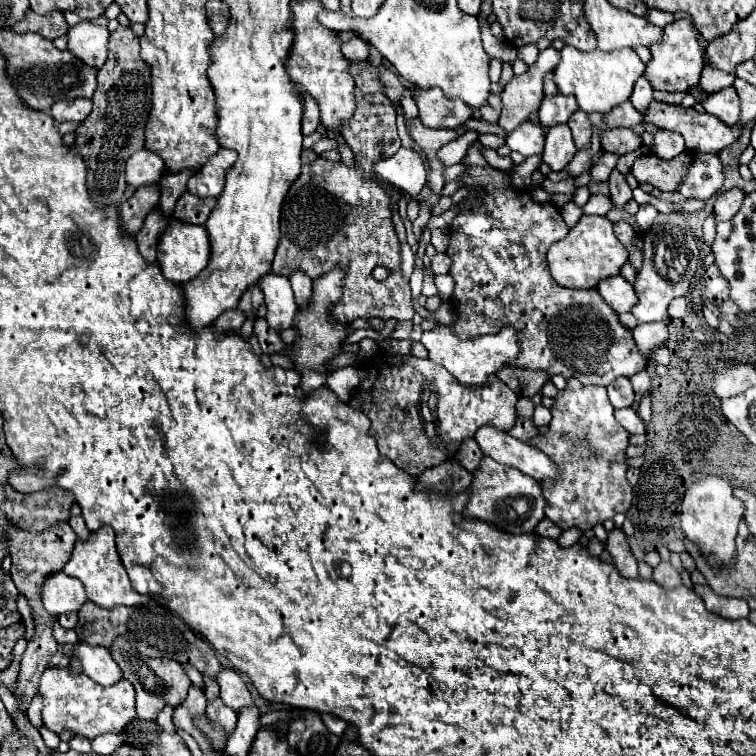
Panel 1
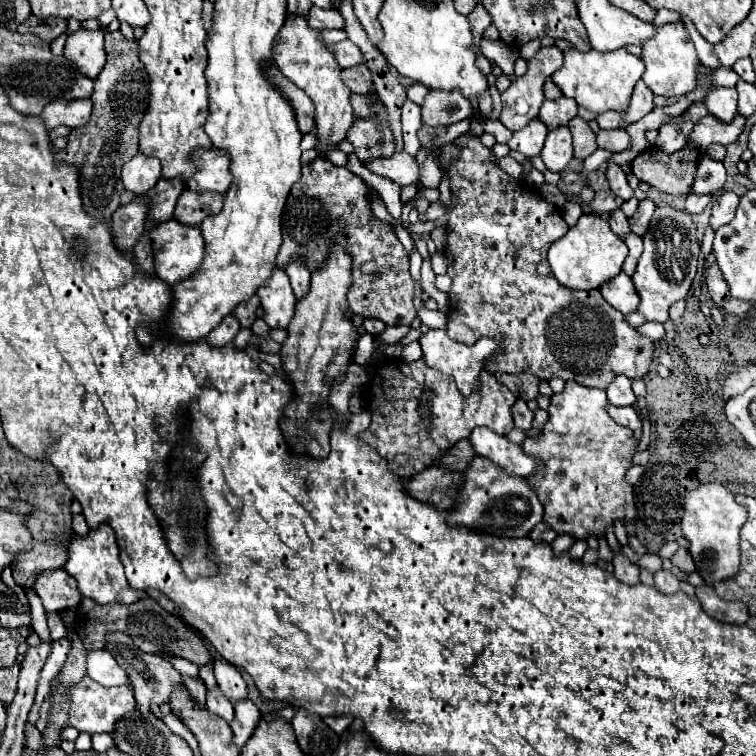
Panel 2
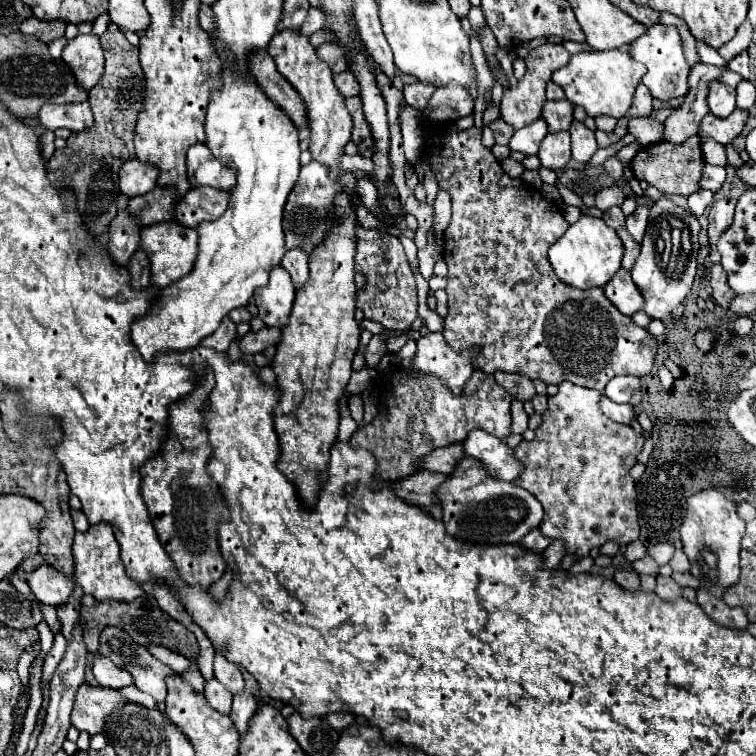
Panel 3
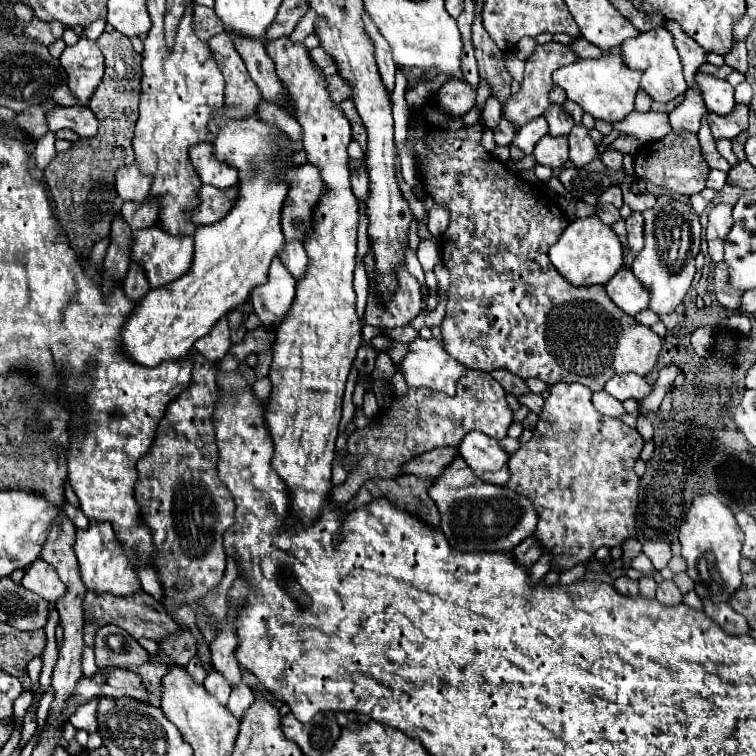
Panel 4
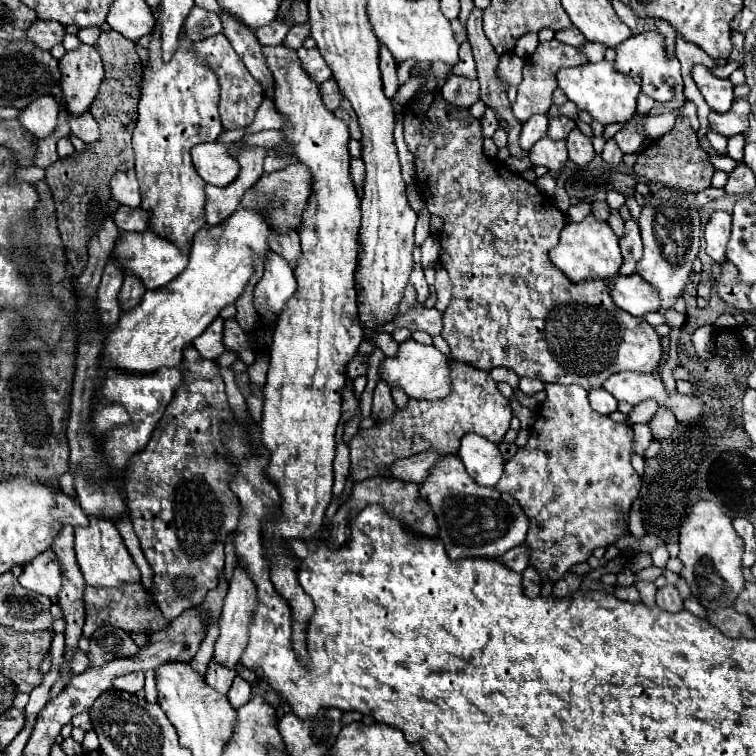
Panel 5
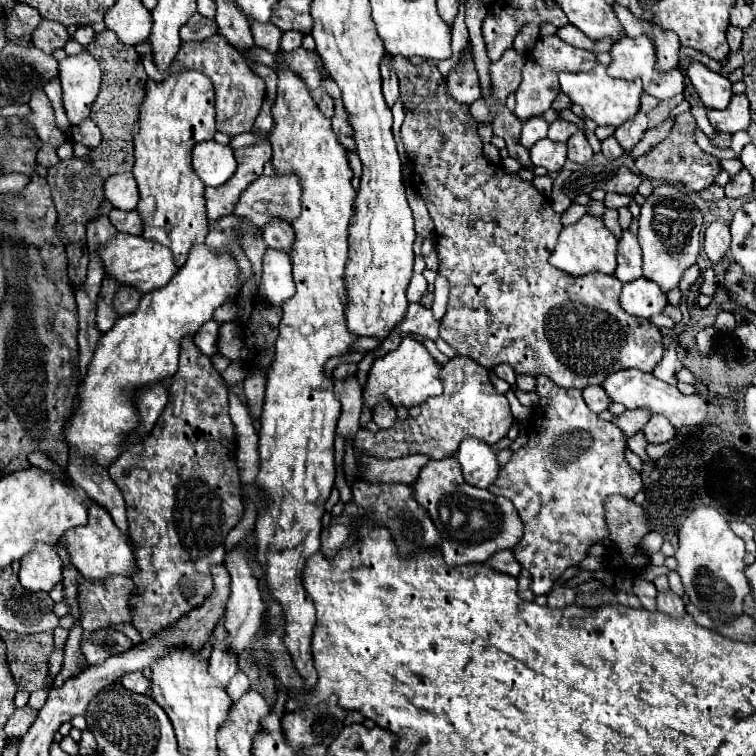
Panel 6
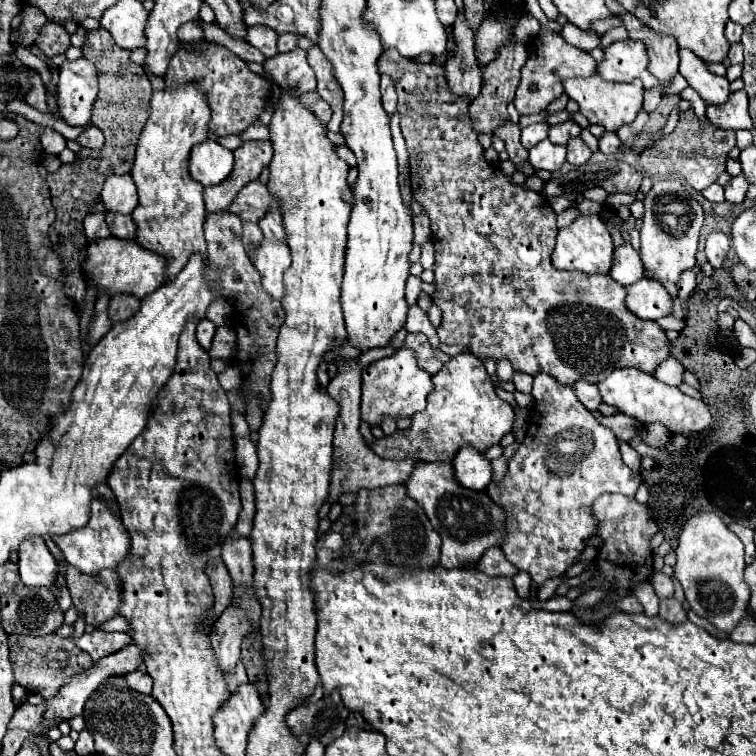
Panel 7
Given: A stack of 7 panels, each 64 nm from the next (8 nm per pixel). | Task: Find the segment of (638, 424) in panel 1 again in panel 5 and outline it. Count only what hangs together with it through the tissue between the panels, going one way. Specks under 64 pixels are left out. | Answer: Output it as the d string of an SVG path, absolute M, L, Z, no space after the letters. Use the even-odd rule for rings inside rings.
M604 388L588 390L588 400L590 400L590 406L592 406L596 412L600 412L600 414L616 412L616 400L614 400L612 394L608 394Z

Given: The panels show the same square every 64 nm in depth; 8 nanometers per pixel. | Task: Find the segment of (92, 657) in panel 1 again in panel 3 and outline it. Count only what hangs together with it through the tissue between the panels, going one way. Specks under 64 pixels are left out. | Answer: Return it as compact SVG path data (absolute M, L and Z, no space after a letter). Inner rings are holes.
M96 654L96 660L94 660L94 668L92 668L96 680L100 686L106 686L106 688L114 688L114 690L120 690L124 686L130 686L134 684L134 678L130 672L126 672L124 668L118 668L114 666L108 658L104 656L98 656Z

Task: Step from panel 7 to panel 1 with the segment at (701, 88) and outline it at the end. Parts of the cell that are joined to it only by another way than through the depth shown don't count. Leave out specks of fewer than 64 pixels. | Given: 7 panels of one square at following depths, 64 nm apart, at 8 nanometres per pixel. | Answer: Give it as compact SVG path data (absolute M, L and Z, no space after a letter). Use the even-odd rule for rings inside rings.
M734 86L710 94L702 102L702 106L704 106L704 110L708 110L708 114L714 114L728 126L734 126L740 120L740 98L738 98Z

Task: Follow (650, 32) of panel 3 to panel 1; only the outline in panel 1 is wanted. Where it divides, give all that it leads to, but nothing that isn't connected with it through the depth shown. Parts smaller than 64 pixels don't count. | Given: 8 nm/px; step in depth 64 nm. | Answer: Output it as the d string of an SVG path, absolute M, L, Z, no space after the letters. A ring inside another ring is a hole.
M676 20L674 24L668 24L664 28L662 40L658 44L650 46L650 62L646 64L644 76L652 84L654 90L664 90L664 92L690 92L698 80L700 72L704 68L704 56L702 48L698 44L698 32L692 24L686 20Z

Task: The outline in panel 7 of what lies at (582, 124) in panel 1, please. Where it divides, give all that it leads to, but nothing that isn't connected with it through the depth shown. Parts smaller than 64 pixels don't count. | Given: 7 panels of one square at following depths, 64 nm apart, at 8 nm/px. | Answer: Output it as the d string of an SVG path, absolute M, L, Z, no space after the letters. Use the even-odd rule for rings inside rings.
M578 136L578 138L572 138L570 142L568 142L568 156L566 156L566 162L568 164L572 164L572 166L578 166L578 164L584 164L584 162L588 162L588 158L592 156L592 152L590 152L590 148L582 142L582 138Z

